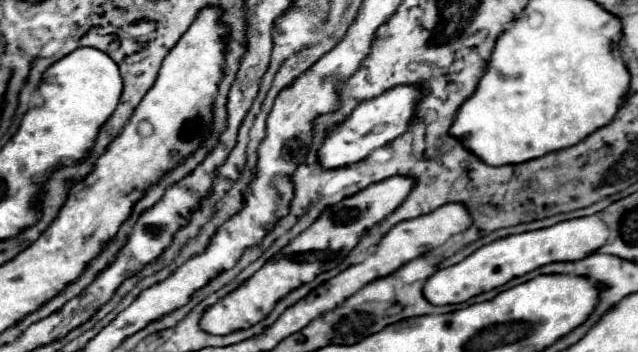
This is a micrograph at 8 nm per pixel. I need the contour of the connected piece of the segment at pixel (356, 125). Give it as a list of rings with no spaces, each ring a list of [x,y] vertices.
[[[400,85],[400,87],[394,87],[386,93],[382,93],[380,97],[374,97],[370,101],[360,103],[352,111],[350,119],[346,123],[338,125],[326,137],[326,141],[318,153],[320,163],[326,169],[338,169],[338,167],[354,165],[354,163],[366,159],[374,149],[384,147],[386,143],[404,135],[404,131],[408,131],[408,119],[412,119],[412,107],[416,107],[416,99],[420,99],[420,91],[416,91],[416,87]]]

